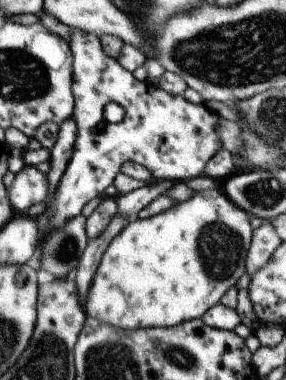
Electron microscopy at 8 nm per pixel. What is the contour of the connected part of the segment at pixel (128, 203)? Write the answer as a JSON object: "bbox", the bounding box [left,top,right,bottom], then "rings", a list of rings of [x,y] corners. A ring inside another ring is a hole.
{"bbox":[116,180,175,218],"rings":[[[164,180],[158,181],[157,184],[147,184],[147,186],[141,186],[133,192],[129,192],[124,195],[116,197],[118,206],[118,214],[121,218],[137,218],[138,212],[141,212],[148,204],[151,204],[153,200],[159,198],[159,196],[165,195],[165,192],[169,188],[175,186],[175,181]]]}

